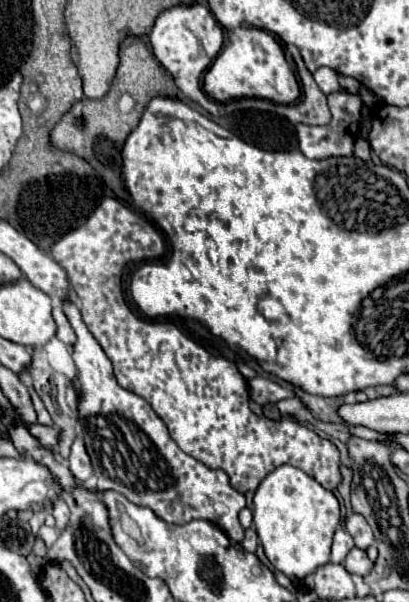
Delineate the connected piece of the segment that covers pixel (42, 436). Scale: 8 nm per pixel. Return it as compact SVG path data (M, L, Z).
M17 413L16 417L43 446L47 448L57 447L57 443L59 443L59 429L57 429L57 427L43 426L39 423L29 425L23 422Z

